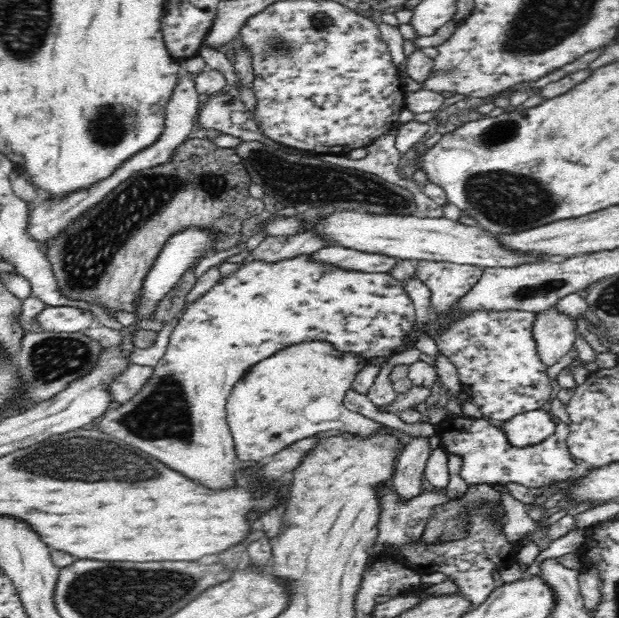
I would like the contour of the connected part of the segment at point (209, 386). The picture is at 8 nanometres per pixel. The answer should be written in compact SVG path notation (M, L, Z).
M302 252L290 257L290 259L280 259L280 261L265 261L264 259L252 259L244 261L236 271L224 275L201 296L198 296L194 301L186 303L184 311L178 317L177 324L171 329L169 335L169 342L164 356L153 367L150 379L144 384L144 387L137 391L132 399L126 403L120 404L116 409L106 410L102 414L102 419L98 420L100 425L99 430L133 445L150 455L154 455L156 459L168 463L170 467L176 467L176 471L184 471L184 475L192 475L192 479L204 479L204 483L208 483L208 487L224 487L224 483L228 483L228 479L232 479L232 473L238 473L240 469L239 461L236 458L235 451L233 451L233 437L226 427L226 399L232 391L232 387L236 385L236 379L242 379L248 369L272 355L276 355L282 349L288 349L292 345L302 345L302 343L310 343L312 341L321 341L333 346L335 351L339 353L355 355L368 362L378 357L392 357L392 355L401 351L400 347L408 341L408 337L412 336L414 341L414 329L417 326L416 308L408 292L406 291L406 281L394 279L390 272L364 272L360 270L350 270L342 268L342 266L331 265L325 261L316 261L313 259L313 253Z

